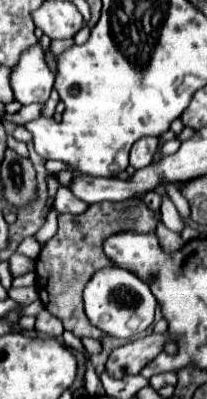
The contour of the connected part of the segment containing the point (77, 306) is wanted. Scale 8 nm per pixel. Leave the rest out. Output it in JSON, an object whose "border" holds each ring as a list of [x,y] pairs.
{"border":[[[126,200],[126,202],[98,202],[90,204],[84,214],[60,214],[58,216],[58,232],[56,236],[44,244],[38,260],[36,260],[36,292],[40,294],[40,300],[44,308],[62,320],[64,328],[72,332],[76,338],[94,338],[102,340],[106,334],[90,324],[90,320],[84,314],[84,302],[82,302],[82,290],[90,282],[92,274],[114,266],[110,258],[104,254],[102,244],[108,236],[134,230],[138,234],[154,232],[160,224],[160,212],[150,210],[144,200]]]}

